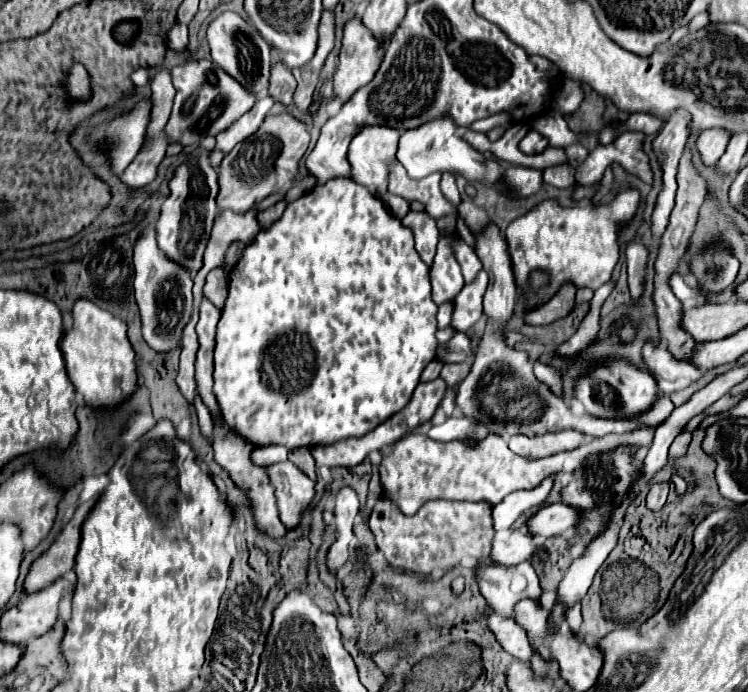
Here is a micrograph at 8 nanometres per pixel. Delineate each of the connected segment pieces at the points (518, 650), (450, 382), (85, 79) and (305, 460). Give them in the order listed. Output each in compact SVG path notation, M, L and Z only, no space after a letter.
M493 609L487 613L487 617L489 617L489 627L497 635L497 639L503 643L503 649L507 653L511 653L513 657L529 663L535 651L527 637L527 631L523 627L515 625L511 619L499 617Z
M462 363L445 364L440 372L440 377L446 382L447 387L460 384L470 372L471 365Z
M73 65L67 75L67 93L75 99L83 99L89 95L89 73L83 65Z
M301 447L288 454L288 460L301 469L311 480L316 481L315 460L310 448Z

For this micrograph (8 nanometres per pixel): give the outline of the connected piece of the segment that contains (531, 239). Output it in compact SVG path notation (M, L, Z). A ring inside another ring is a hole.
M621 191L611 203L601 203L597 209L587 205L563 207L555 199L541 201L529 213L511 221L505 229L509 243L509 255L515 269L515 281L519 289L525 289L531 269L547 269L551 273L551 289L541 289L529 297L529 307L535 309L549 301L563 281L573 281L577 287L599 289L611 279L611 271L619 259L617 231L621 221L629 221L639 205L639 191Z

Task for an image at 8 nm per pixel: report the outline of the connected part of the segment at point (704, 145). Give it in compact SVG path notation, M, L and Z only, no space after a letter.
M719 129L703 131L697 137L697 143L695 143L695 147L697 147L699 155L701 155L703 165L707 165L707 167L715 165L719 161L719 157L723 155L725 147L727 147L727 141L729 141L727 133L719 133Z

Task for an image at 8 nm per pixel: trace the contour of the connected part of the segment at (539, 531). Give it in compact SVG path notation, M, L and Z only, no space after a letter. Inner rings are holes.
M561 501L541 507L537 515L529 521L529 529L535 541L547 549L545 541L549 537L559 535L560 529L577 525L579 519L583 519L583 513L579 513L579 509L573 509Z

